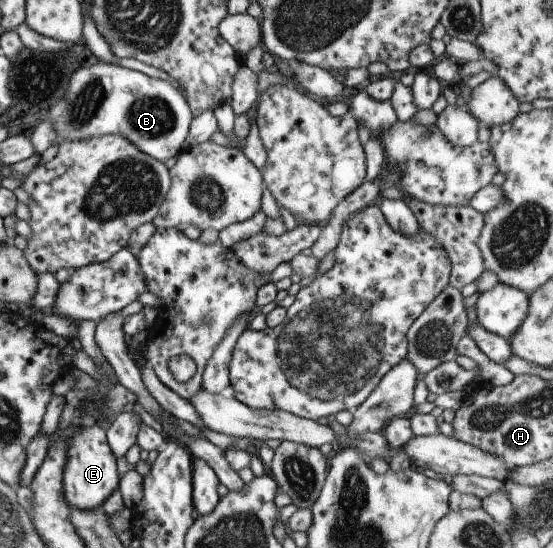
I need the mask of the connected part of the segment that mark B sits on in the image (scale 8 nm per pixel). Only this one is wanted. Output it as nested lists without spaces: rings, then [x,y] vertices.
[[[101,61],[91,67],[79,68],[69,77],[65,95],[47,109],[46,117],[49,121],[53,121],[53,129],[59,141],[79,141],[115,133],[123,135],[127,141],[135,143],[139,151],[163,163],[187,147],[185,139],[192,118],[187,100],[173,84],[163,79],[149,77],[137,70]]]

